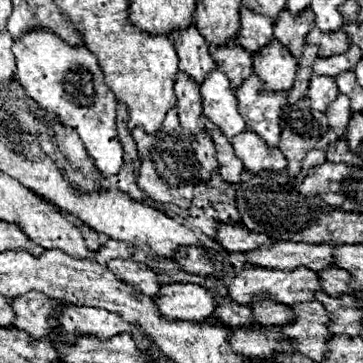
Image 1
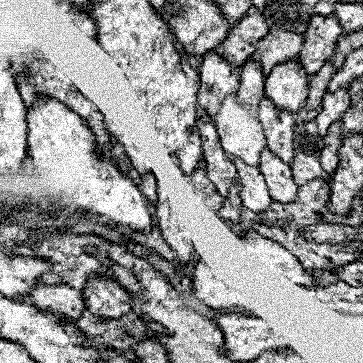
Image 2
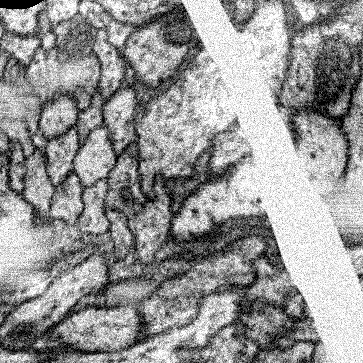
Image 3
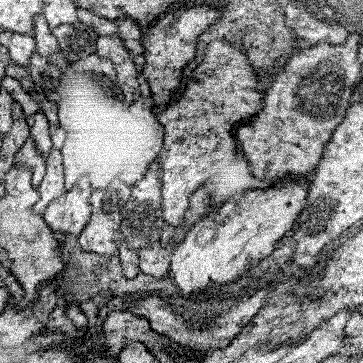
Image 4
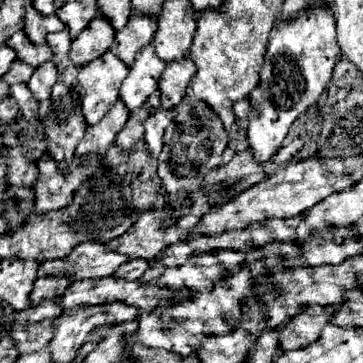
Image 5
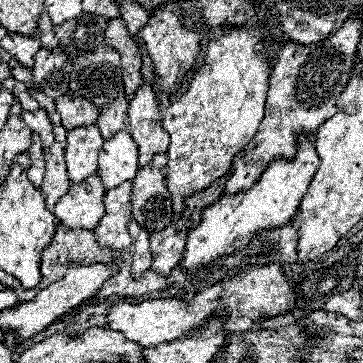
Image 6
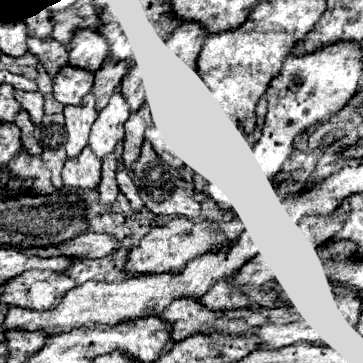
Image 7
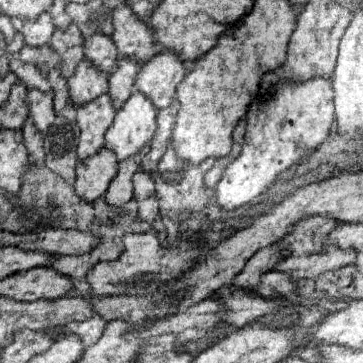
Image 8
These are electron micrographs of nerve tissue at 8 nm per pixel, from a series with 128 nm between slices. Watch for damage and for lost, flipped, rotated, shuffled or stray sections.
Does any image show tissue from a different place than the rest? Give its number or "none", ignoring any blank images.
none

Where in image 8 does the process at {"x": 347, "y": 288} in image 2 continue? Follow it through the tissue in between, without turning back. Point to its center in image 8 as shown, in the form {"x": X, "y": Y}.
{"x": 91, "y": 331}

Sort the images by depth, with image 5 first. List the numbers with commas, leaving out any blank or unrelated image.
5, 1, 7, 8, 2, 3, 6, 4

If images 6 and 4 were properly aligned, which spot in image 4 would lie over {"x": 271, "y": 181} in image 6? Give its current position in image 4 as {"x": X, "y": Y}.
{"x": 279, "y": 178}

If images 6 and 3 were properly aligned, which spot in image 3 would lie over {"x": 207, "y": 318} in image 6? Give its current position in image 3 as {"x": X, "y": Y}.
{"x": 199, "y": 318}

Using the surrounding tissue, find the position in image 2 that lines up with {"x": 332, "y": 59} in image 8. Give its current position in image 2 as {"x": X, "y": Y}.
{"x": 21, "y": 67}

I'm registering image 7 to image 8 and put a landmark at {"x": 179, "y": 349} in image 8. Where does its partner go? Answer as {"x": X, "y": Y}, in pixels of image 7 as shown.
{"x": 157, "y": 357}

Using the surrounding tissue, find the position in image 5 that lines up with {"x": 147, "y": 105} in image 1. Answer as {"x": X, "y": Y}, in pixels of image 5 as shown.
{"x": 217, "y": 107}

